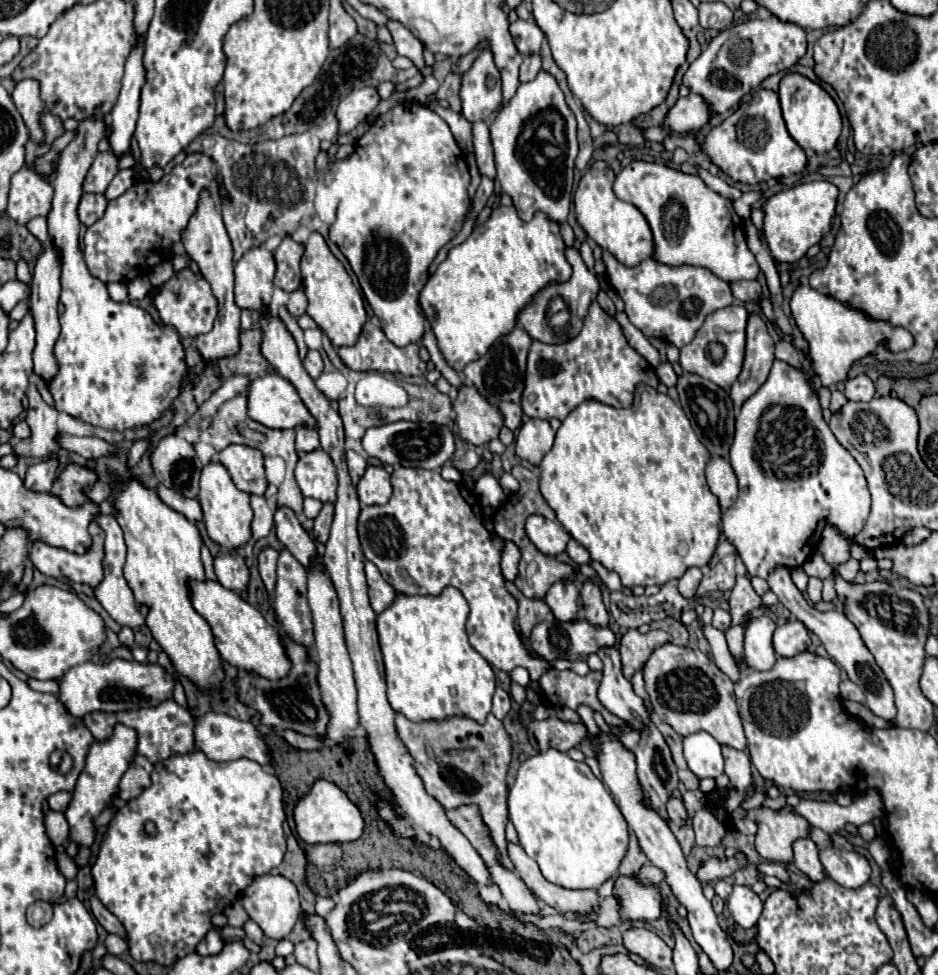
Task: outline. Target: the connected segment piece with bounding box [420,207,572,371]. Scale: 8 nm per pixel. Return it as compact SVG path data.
M496 207L488 221L476 225L464 243L448 251L444 263L440 263L436 273L430 275L428 283L424 285L420 305L438 339L440 353L452 369L462 371L470 361L480 359L498 337L510 333L516 325L518 313L532 301L536 291L548 283L570 279L572 269L564 257L564 247L566 245L560 237L558 223L546 219L544 213L536 213L530 223L524 223L514 207Z

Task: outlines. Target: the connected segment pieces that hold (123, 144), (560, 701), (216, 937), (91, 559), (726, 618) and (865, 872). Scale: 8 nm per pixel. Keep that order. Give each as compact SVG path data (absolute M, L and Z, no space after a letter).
M142 43L132 47L132 53L126 61L126 71L122 79L122 89L118 95L116 105L110 111L110 127L112 133L108 135L110 151L116 157L122 157L130 149L130 139L138 119L138 105L140 105L140 89L144 85L144 65L142 65Z
M548 669L540 677L540 687L542 695L550 705L556 707L570 707L576 709L578 705L588 705L594 711L600 711L604 721L610 727L624 727L624 721L616 715L612 715L604 705L600 705L596 697L596 689L600 685L602 671L590 671L588 675L580 677L574 671L558 671L558 669Z
M216 927L216 931L208 931L208 935L196 945L196 953L198 955L216 955L220 953L224 947L224 941L220 939L220 927Z
M98 523L88 527L92 535L92 547L84 555L76 555L58 547L48 547L46 543L32 543L30 561L34 569L52 577L68 577L74 583L84 583L88 587L98 587L104 579L104 531Z
M716 609L716 611L714 611L714 621L712 621L712 625L714 625L716 629L720 629L720 631L726 631L726 629L730 627L730 613L724 611L724 609Z
M835 846L819 851L819 858L830 879L840 883L842 887L862 887L868 883L871 866L866 857L854 851L842 851Z

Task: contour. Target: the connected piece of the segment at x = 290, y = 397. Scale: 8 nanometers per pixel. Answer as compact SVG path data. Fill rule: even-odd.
M266 373L266 375L250 381L250 385L248 385L248 407L246 409L254 421L258 421L266 427L272 427L272 429L292 429L298 425L316 427L314 417L310 415L306 405L302 403L294 385L278 373Z

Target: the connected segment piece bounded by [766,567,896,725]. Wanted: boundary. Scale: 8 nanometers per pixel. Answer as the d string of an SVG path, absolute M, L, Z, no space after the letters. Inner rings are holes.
M774 567L774 569L772 569L772 575L768 575L766 581L768 581L770 589L776 593L776 597L780 599L780 603L782 603L796 619L800 619L812 633L816 633L816 635L820 637L820 641L822 641L822 645L826 647L828 655L830 655L840 667L846 669L850 681L854 681L856 685L862 687L864 695L866 695L866 707L868 707L874 715L878 715L878 717L882 717L882 719L886 719L888 723L894 725L894 719L896 719L896 705L894 705L892 687L890 687L890 683L884 679L884 673L882 673L880 667L876 665L872 653L870 653L868 647L864 645L864 641L862 641L860 633L856 631L856 627L846 619L846 615L844 615L844 613L838 613L838 611L824 611L824 613L822 613L822 611L818 611L816 607L812 607L812 605L802 597L802 593L796 589L796 585L792 583L790 571L788 571L786 567Z

